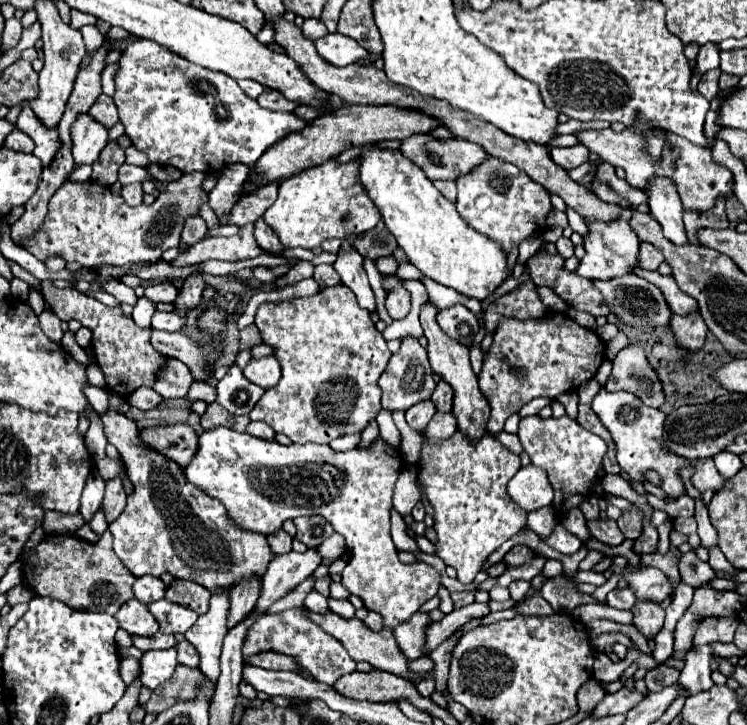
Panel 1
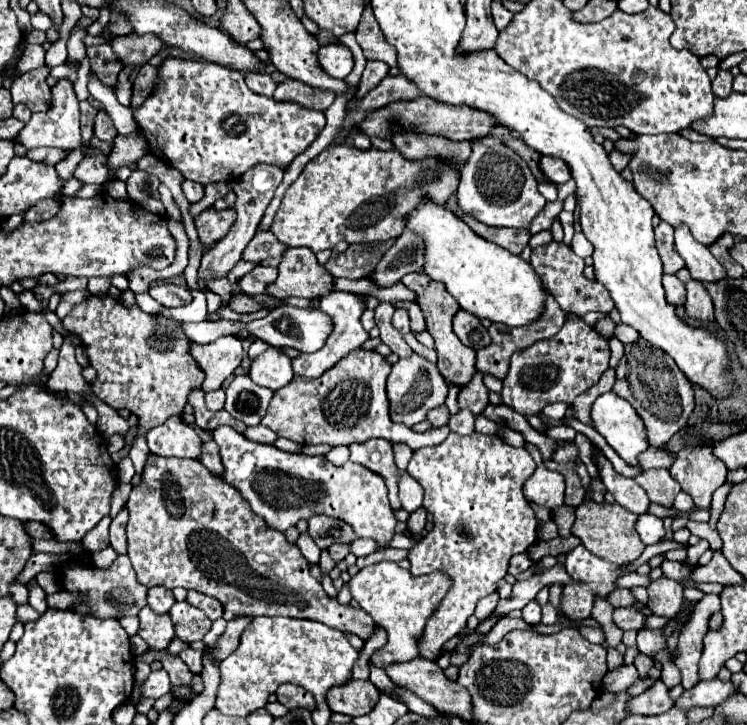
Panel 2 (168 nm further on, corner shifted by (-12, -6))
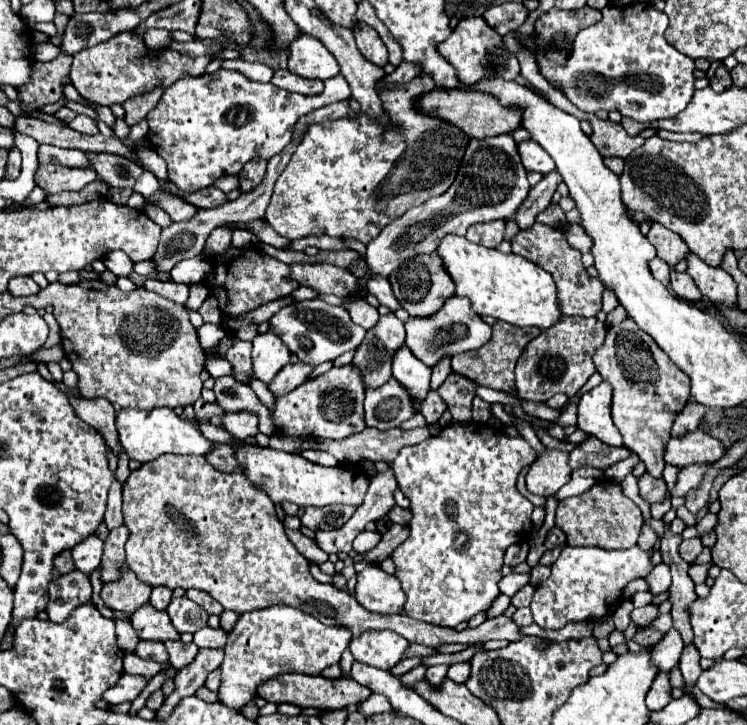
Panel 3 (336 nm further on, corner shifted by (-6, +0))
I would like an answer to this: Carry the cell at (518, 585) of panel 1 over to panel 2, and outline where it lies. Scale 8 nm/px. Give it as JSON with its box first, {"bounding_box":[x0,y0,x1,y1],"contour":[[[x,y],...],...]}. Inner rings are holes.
{"bounding_box":[522,600,540,626],"contour":[[[532,600],[530,604],[526,604],[526,606],[522,608],[522,618],[524,618],[526,624],[536,626],[536,624],[540,622],[540,604],[538,604],[536,600]]]}

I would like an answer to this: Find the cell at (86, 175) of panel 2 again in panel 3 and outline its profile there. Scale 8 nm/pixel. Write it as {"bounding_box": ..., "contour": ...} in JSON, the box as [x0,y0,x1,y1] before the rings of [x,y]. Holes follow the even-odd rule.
{"bounding_box":[34,166,98,194],"contour":[[[42,166],[42,180],[34,178],[38,186],[42,186],[48,194],[64,192],[64,190],[82,190],[86,184],[98,178],[92,168],[66,168],[66,166]]]}

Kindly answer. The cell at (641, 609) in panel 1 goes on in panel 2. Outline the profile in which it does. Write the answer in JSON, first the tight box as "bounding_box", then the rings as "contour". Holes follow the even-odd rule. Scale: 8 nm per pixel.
{"bounding_box":[648,576,682,616],"contour":[[[660,576],[648,586],[648,608],[652,614],[658,616],[676,616],[682,606],[682,584],[676,580],[670,580],[666,576]]]}

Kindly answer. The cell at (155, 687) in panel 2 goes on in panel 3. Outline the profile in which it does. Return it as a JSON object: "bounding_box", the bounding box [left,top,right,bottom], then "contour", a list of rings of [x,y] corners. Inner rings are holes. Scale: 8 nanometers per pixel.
{"bounding_box":[104,674,148,704],"contour":[[[122,674],[122,678],[104,692],[104,700],[110,704],[120,704],[120,702],[132,702],[148,684],[148,678],[138,676],[138,674]]]}

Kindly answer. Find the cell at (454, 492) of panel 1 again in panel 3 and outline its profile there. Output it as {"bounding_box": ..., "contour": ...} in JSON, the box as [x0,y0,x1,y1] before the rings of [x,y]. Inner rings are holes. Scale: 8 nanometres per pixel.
{"bounding_box":[392,422,536,628],"contour":[[[478,422],[466,426],[450,424],[442,428],[438,436],[400,450],[392,462],[392,470],[400,490],[412,502],[410,510],[414,518],[408,524],[408,540],[394,550],[392,560],[396,564],[396,576],[408,596],[404,612],[410,618],[456,628],[460,622],[490,608],[492,600],[500,594],[498,580],[502,578],[500,568],[506,548],[514,542],[528,542],[532,536],[530,516],[534,506],[518,492],[516,478],[520,470],[534,460],[536,452],[524,438],[508,438],[504,432]]]}

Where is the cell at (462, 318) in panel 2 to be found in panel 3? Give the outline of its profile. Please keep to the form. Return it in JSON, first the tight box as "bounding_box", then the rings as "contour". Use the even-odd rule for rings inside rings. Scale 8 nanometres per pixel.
{"bounding_box":[406,296,492,366],"contour":[[[452,296],[446,300],[442,310],[432,318],[410,318],[406,322],[406,346],[418,356],[418,360],[424,360],[428,366],[434,366],[442,356],[454,356],[460,352],[476,350],[484,346],[492,336],[490,326],[472,310],[470,300]]]}

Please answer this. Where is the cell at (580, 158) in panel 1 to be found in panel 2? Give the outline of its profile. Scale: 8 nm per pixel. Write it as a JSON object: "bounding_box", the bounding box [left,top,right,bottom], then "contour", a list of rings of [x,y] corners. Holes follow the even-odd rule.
{"bounding_box":[538,156,570,184],"contour":[[[540,156],[538,166],[540,166],[540,172],[544,174],[544,178],[554,182],[554,184],[564,184],[570,180],[570,170],[568,170],[566,162],[562,162],[560,158]]]}

